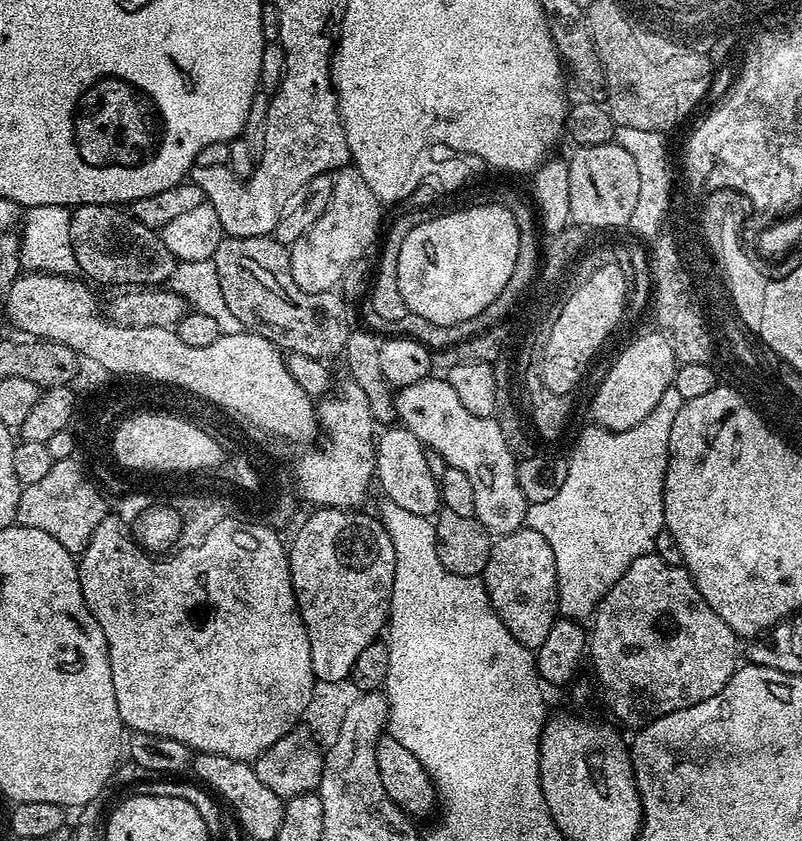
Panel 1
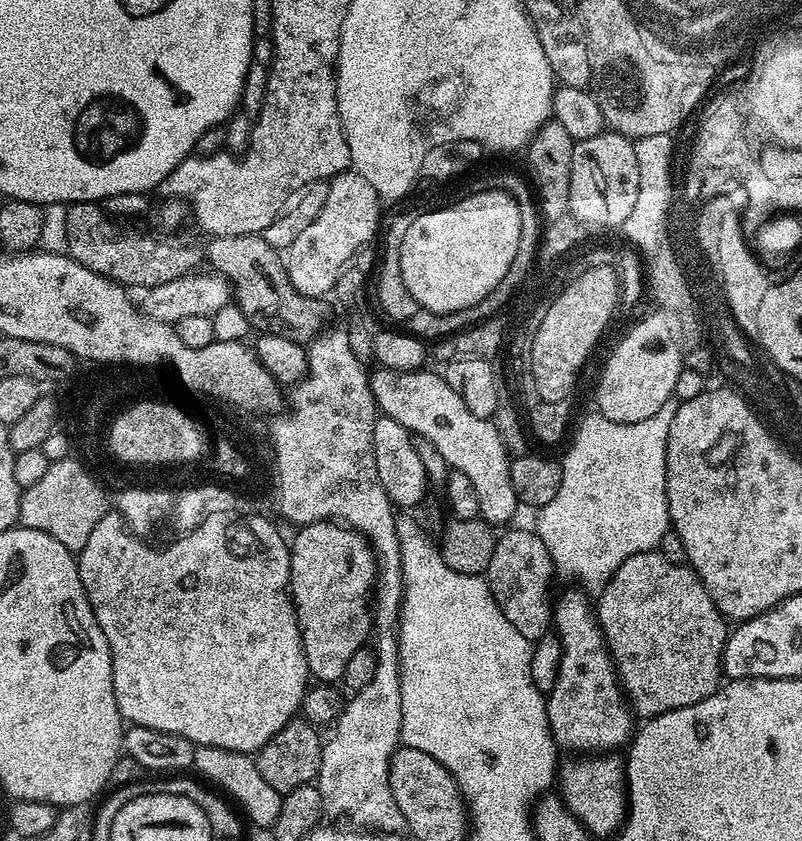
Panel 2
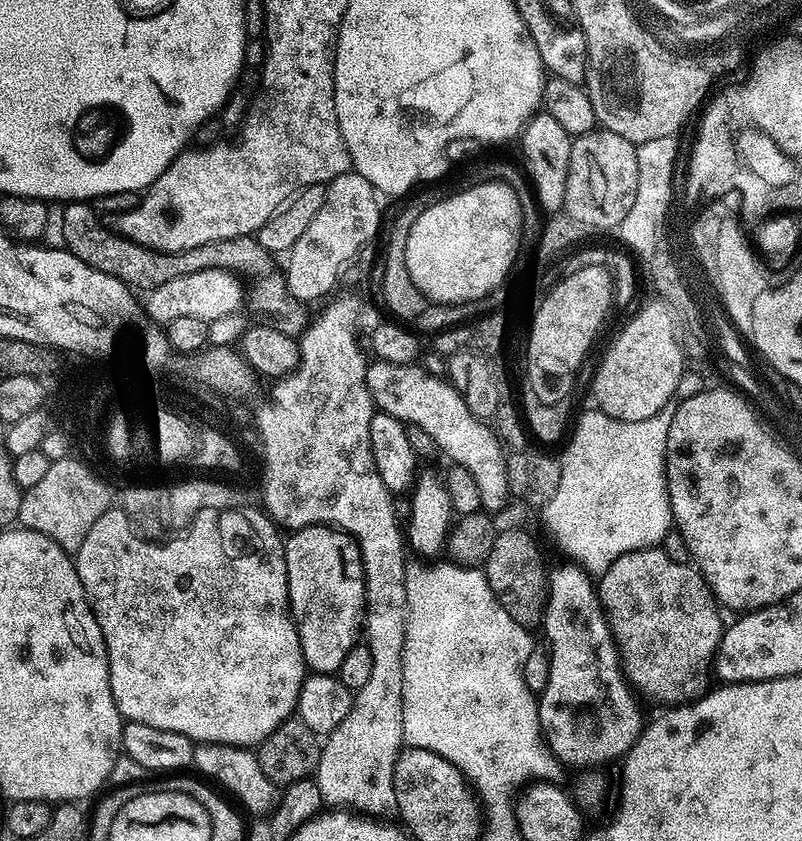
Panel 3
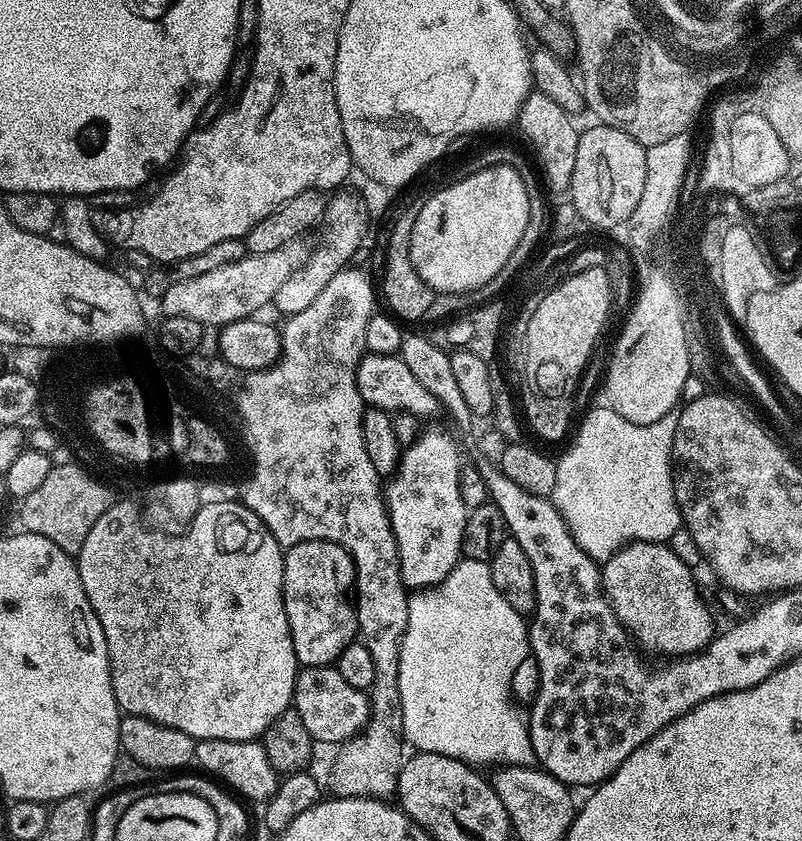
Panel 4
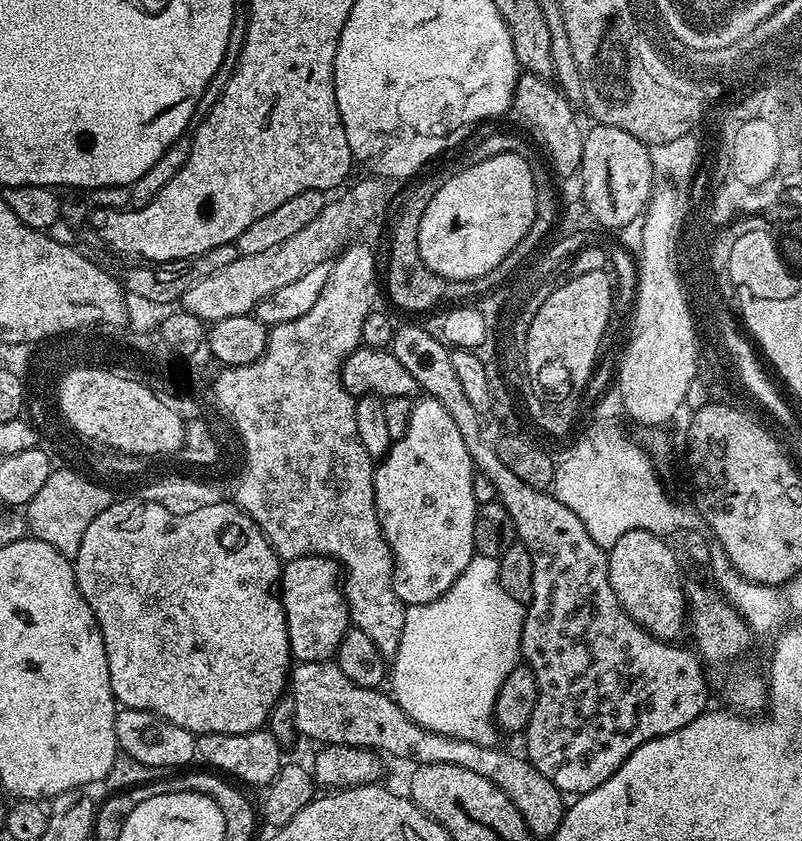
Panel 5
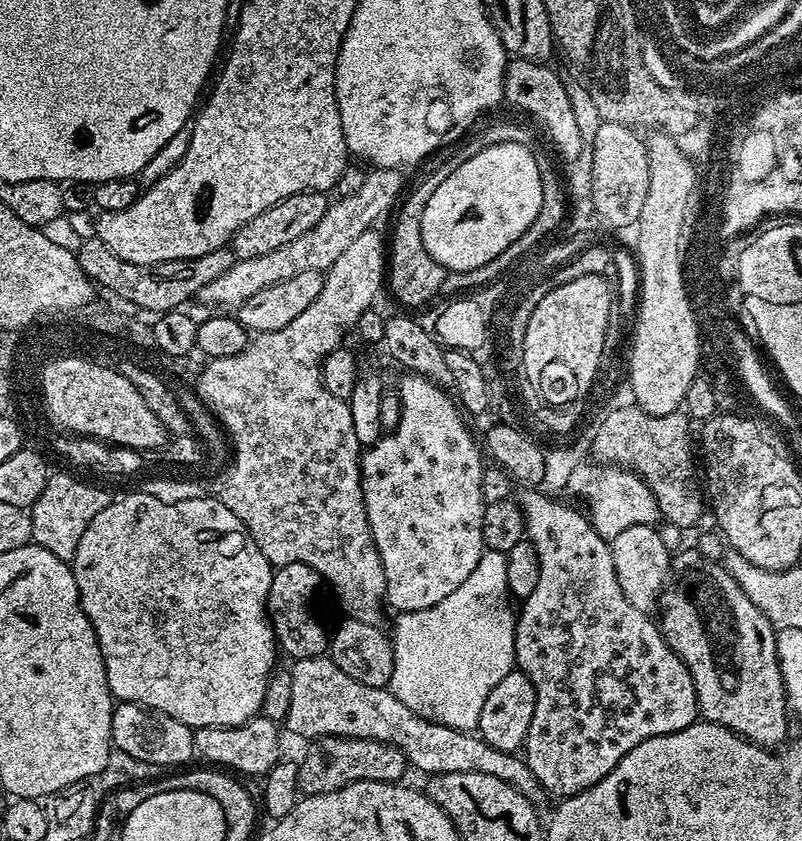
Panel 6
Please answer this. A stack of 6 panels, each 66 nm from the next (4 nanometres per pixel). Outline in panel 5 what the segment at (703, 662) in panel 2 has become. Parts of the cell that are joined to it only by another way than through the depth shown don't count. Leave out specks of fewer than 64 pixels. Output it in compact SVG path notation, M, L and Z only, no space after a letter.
M630 530L614 542L614 546L607 549L608 573L610 574L610 586L614 594L618 594L618 602L651 636L657 640L669 642L679 641L680 635L686 632L686 592L680 589L680 564L678 556L671 552L665 537L655 536L646 530Z

